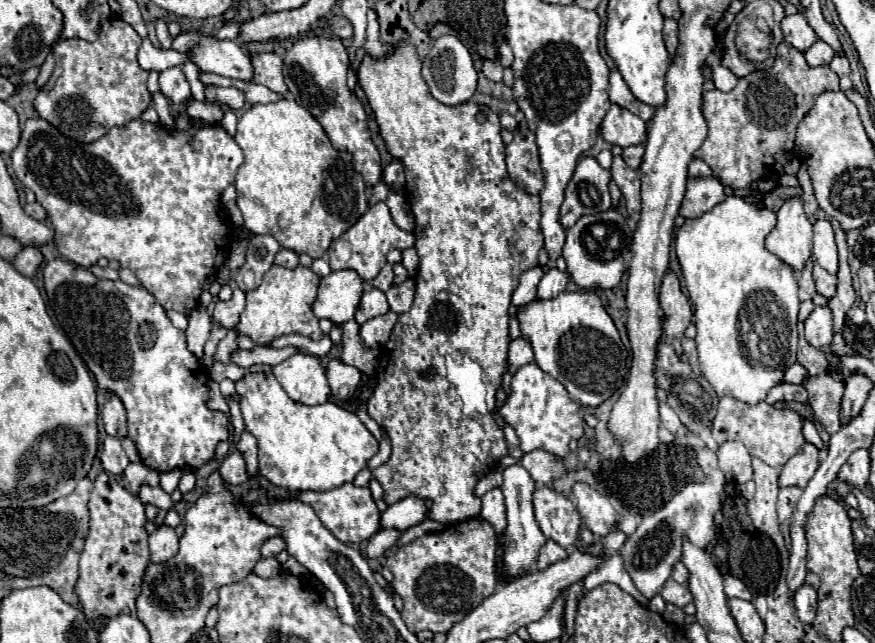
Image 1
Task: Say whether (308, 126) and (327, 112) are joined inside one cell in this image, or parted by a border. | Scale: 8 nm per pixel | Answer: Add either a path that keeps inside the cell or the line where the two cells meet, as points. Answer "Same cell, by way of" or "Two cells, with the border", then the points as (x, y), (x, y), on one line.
Two cells, with the border (289, 95), (294, 98), (298, 105), (309, 111), (312, 117), (324, 127), (324, 131), (326, 131), (327, 136), (330, 138), (332, 145), (341, 152)

